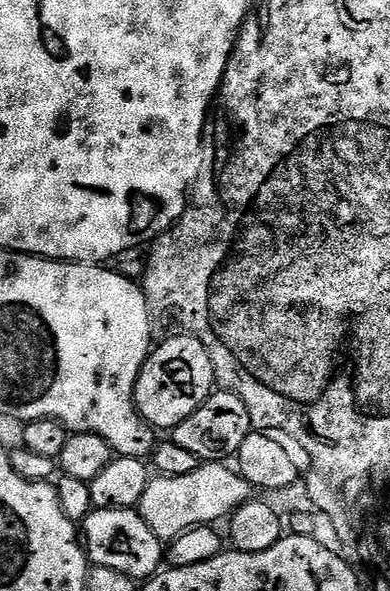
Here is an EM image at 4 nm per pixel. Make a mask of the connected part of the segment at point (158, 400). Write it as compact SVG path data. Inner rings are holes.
M170 335L153 346L150 356L142 364L134 388L134 405L139 415L149 425L153 425L155 430L172 431L177 425L184 423L184 419L188 419L192 411L199 409L215 389L212 359L204 343L200 343L200 339L195 337Z

